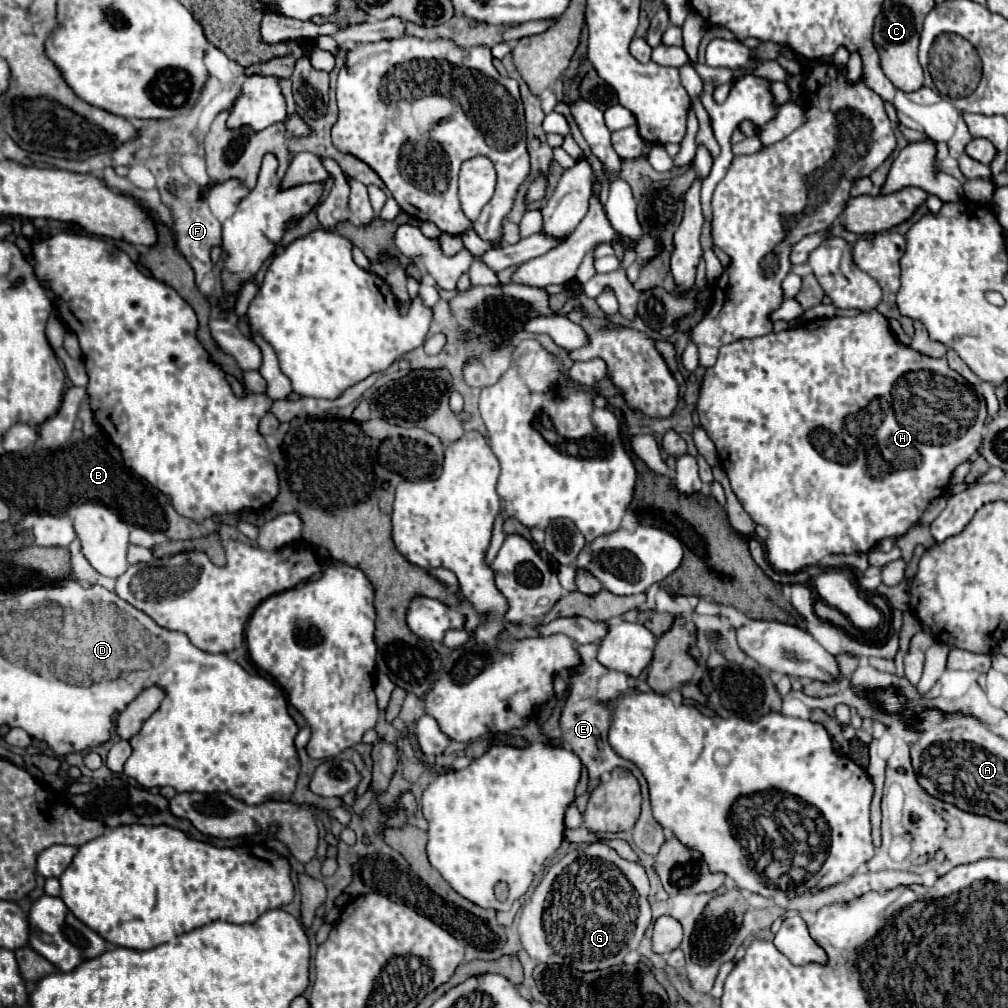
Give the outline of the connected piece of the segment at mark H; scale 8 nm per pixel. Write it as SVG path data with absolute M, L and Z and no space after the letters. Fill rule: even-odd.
M875 309L863 311L855 317L831 317L831 319L807 321L807 323L801 323L799 327L793 327L781 333L767 333L763 337L739 339L735 343L723 345L719 351L717 363L709 367L705 373L703 389L697 401L701 425L705 427L707 435L717 447L717 455L723 469L727 471L731 489L741 501L743 509L749 513L749 517L769 531L769 537L765 539L767 559L773 565L773 569L781 573L797 573L803 567L817 565L825 555L867 553L869 549L879 545L879 541L887 537L901 537L903 533L907 533L919 521L929 501L945 493L945 489L949 487L953 469L977 453L977 447L981 443L981 429L985 421L985 413L981 413L979 407L981 407L981 401L975 395L975 391L971 391L971 387L959 373L949 369L945 359L933 359L907 345L901 345L893 337L887 319ZM899 377L901 377L901 415L897 415L897 409L895 409L897 407L895 389L897 389ZM871 401L873 401L873 411L865 413L865 419L863 419L861 411L867 405L871 405Z

